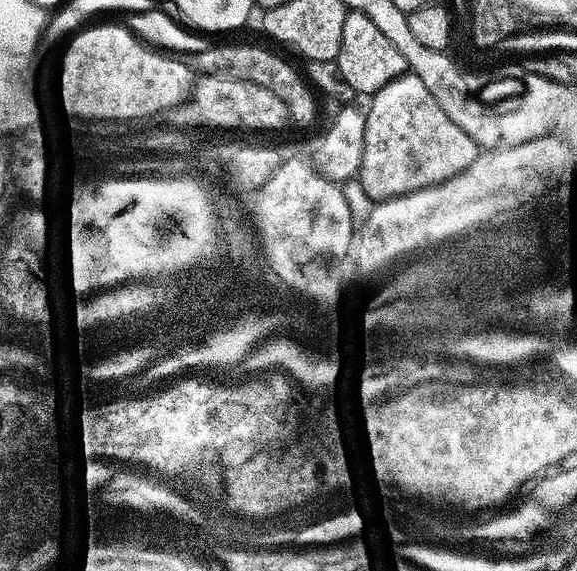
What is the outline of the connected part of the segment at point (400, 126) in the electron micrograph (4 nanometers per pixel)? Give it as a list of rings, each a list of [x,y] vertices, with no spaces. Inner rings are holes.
[[[403,74],[397,80],[385,84],[376,94],[370,95],[371,107],[366,107],[367,127],[364,130],[363,162],[357,173],[357,181],[363,185],[363,190],[374,200],[399,198],[417,190],[436,186],[449,181],[451,177],[467,170],[473,165],[477,155],[477,145],[462,131],[457,124],[449,120],[441,105],[425,88],[423,81],[416,74]]]

